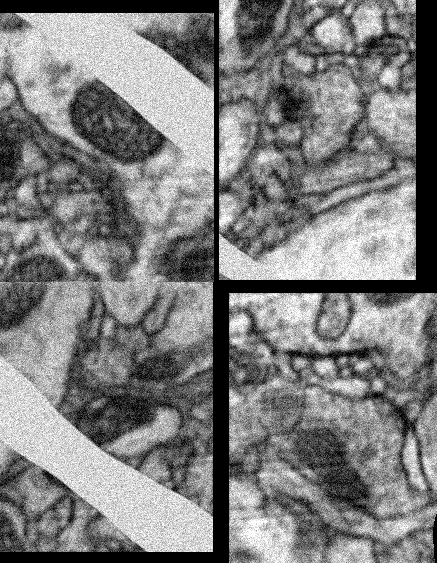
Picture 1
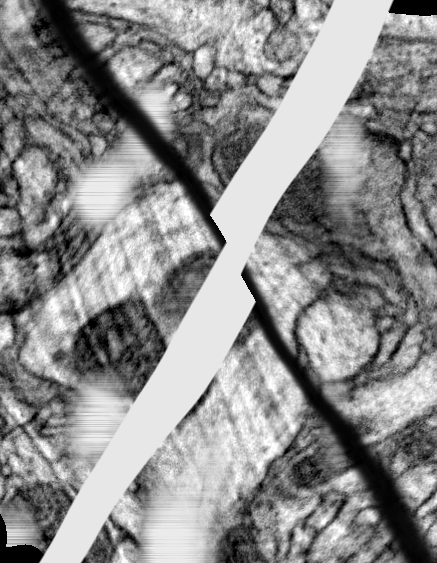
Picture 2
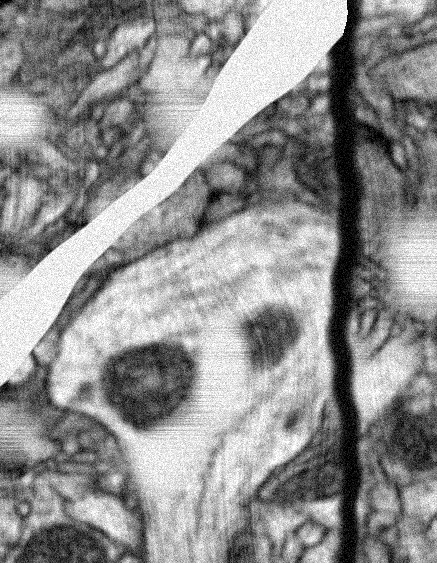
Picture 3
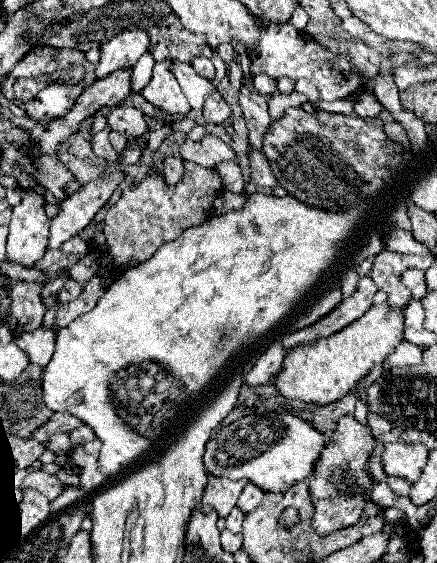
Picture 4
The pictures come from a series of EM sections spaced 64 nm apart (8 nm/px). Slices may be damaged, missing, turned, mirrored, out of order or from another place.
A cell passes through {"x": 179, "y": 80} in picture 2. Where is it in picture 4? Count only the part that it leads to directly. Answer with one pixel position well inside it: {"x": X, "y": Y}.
{"x": 203, "y": 67}

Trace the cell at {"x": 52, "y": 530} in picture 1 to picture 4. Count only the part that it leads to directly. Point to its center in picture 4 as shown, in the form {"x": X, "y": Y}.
{"x": 234, "y": 524}

